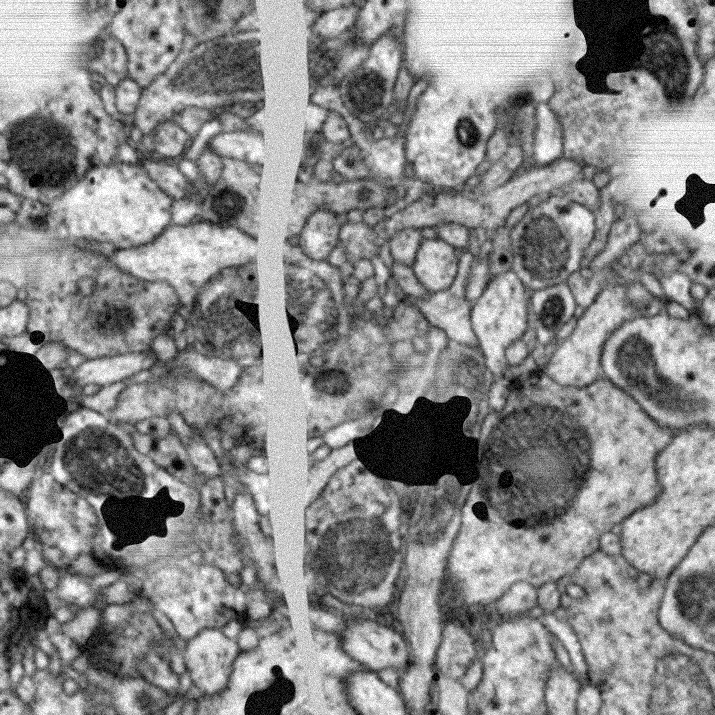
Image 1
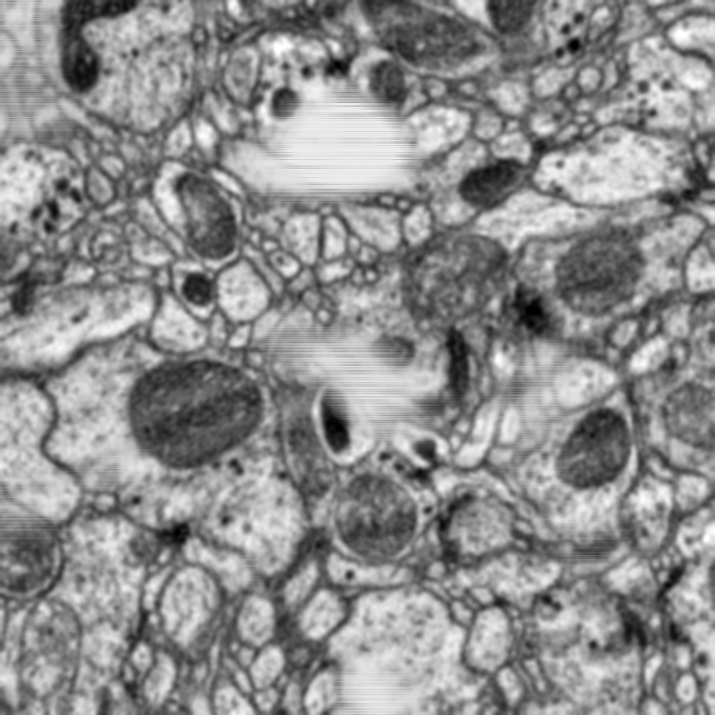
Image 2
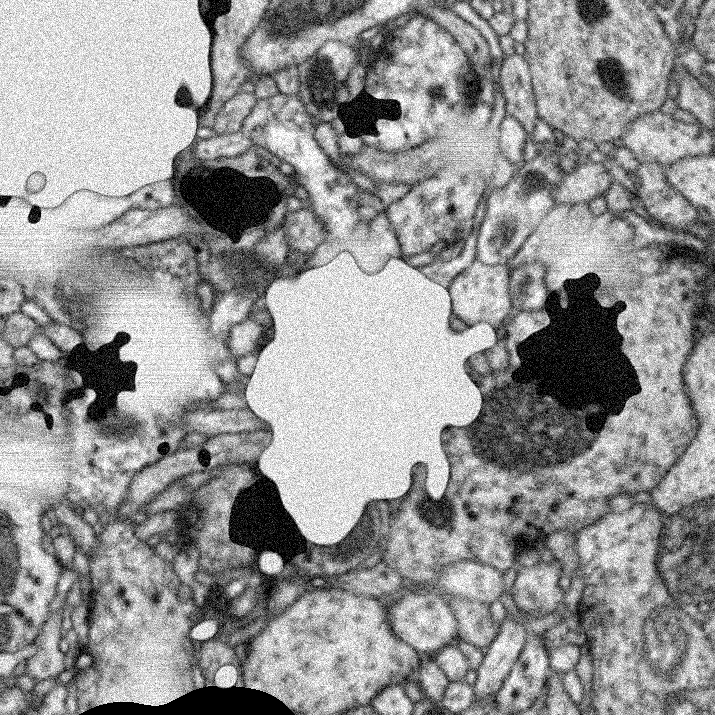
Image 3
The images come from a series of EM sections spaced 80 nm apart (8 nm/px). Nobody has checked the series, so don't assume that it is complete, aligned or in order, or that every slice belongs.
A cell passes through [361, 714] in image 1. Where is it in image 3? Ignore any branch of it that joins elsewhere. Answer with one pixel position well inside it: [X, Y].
[392, 705]

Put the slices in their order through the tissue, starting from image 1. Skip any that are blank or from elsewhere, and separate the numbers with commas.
1, 2, 3

